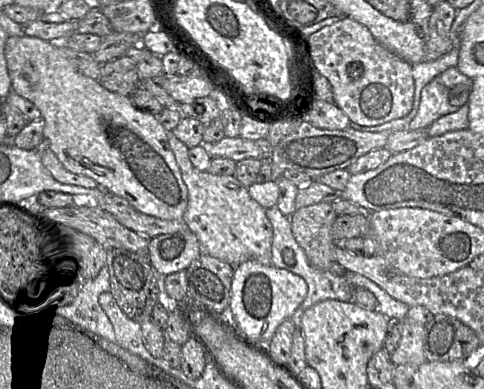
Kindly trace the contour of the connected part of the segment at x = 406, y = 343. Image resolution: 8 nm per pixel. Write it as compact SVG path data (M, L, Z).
M405 317L401 320L401 338L397 348L390 353L395 366L411 365L419 367L425 359L424 325Z

